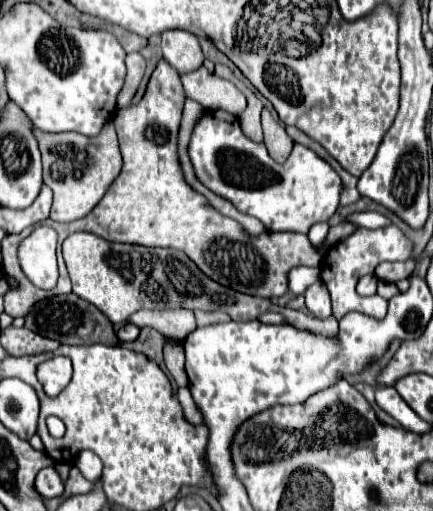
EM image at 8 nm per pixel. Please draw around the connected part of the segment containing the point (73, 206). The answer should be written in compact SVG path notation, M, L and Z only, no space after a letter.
M105 125L101 135L95 137L85 137L79 133L43 133L39 129L35 129L35 135L43 155L43 183L53 191L49 219L73 221L85 217L101 201L121 171L123 161L117 147L115 129Z

